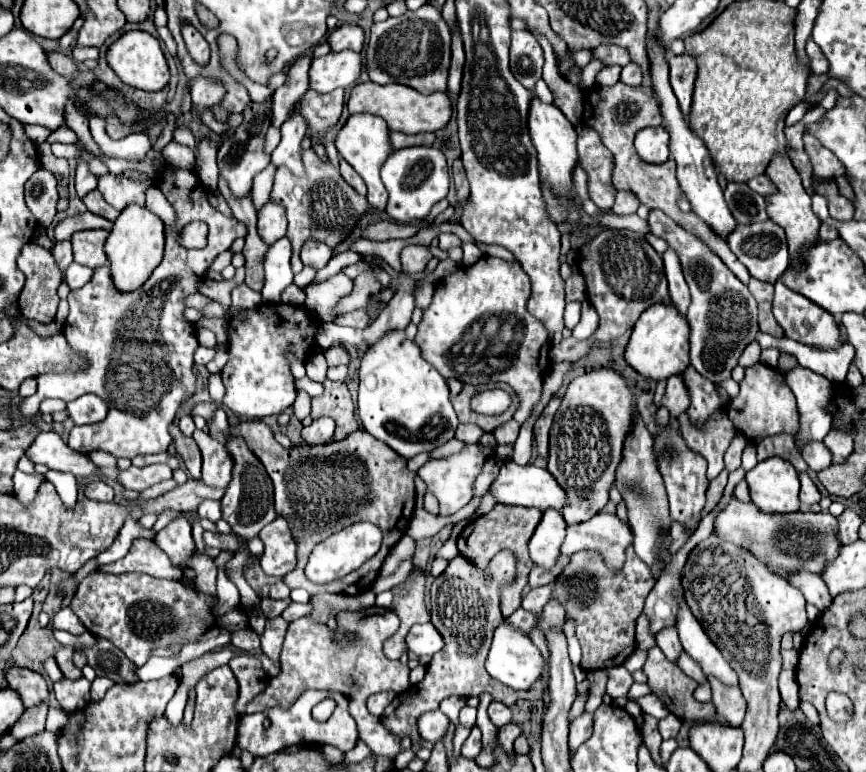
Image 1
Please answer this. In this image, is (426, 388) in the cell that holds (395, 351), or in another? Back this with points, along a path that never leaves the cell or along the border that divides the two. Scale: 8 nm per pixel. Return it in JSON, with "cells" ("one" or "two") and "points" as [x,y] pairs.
{"cells":"one","points":[[409,371]]}

